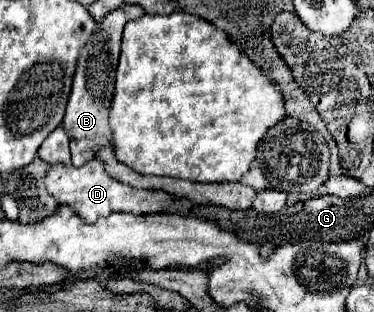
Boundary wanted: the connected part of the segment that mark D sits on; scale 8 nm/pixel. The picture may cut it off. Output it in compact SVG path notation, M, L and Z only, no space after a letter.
M92 159L82 167L74 165L52 165L46 175L46 189L56 199L58 205L70 205L74 213L78 213L86 221L96 221L98 217L106 217L112 211L126 211L126 213L158 213L164 211L172 201L174 195L158 189L134 189L118 179L112 179L100 163L100 159Z

